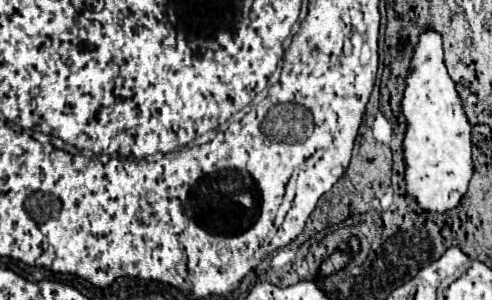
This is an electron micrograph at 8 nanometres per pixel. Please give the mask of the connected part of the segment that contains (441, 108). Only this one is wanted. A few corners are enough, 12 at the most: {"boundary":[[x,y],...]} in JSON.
{"boundary":[[437,30],[413,50],[401,112],[407,194],[467,194],[471,124]]}

